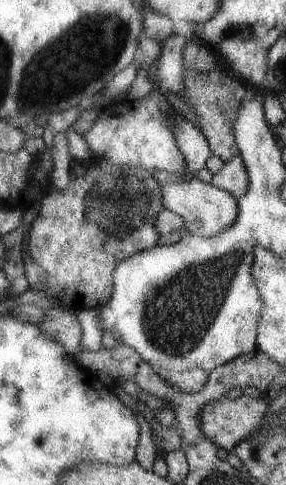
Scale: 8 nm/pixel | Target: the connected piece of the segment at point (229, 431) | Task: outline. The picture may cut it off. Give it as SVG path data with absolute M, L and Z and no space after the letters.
M242 395L240 398L229 400L221 397L218 400L208 402L199 414L200 430L203 438L213 442L217 448L225 448L228 452L231 451L237 444L245 441L253 432L256 432L269 416L269 400L266 395L260 397L249 397Z

